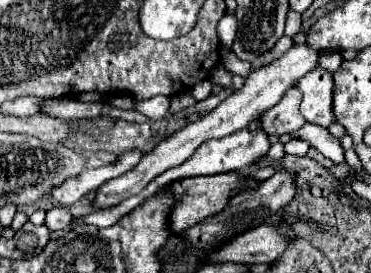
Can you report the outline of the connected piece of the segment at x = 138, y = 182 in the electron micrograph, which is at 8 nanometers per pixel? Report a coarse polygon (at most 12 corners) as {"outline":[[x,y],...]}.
{"outline":[[308,42],[248,74],[198,122],[102,184],[98,208],[138,194],[206,140],[246,128],[318,66]]}

